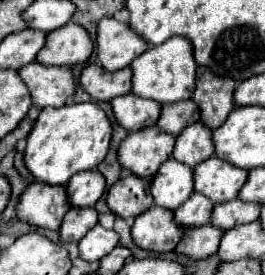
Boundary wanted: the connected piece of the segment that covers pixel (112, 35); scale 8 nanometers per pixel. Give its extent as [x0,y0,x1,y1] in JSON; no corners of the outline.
[96,18,148,70]

